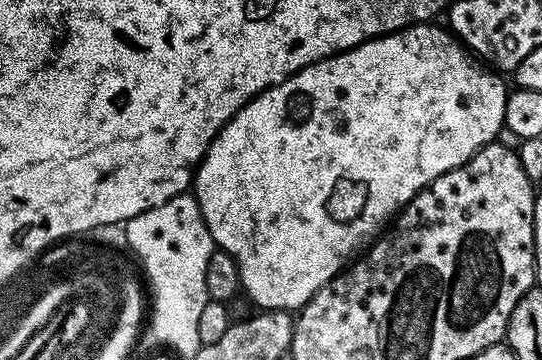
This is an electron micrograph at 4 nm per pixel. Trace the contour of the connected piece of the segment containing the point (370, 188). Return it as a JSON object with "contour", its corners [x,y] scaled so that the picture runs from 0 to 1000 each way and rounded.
{"contour":[[[768,64],[753,69],[749,81],[734,81],[731,92],[708,92],[692,103],[685,114],[670,114],[664,125],[655,125],[649,136],[640,136],[635,147],[618,147],[613,158],[596,158],[576,181],[565,181],[561,192],[550,192],[537,214],[528,214],[517,236],[496,242],[487,258],[472,264],[465,281],[452,286],[434,322],[423,328],[408,353],[408,364],[393,386],[393,397],[382,414],[382,428],[375,436],[375,450],[360,472],[356,494],[356,544],[371,575],[371,597],[378,608],[378,631],[386,642],[389,667],[397,672],[406,694],[411,694],[428,714],[441,747],[441,786],[446,811],[456,811],[467,833],[478,844],[476,856],[485,864],[550,864],[566,844],[566,833],[600,786],[607,786],[625,756],[653,717],[668,706],[716,633],[718,617],[742,583],[745,569],[760,558],[775,531],[788,522],[788,511],[814,486],[821,486],[830,469],[851,464],[876,425],[884,422],[893,403],[904,403],[915,389],[913,381],[923,367],[930,367],[932,350],[932,286],[939,256],[937,239],[928,239],[928,225],[919,200],[893,186],[827,83],[806,75],[797,64]]]}

